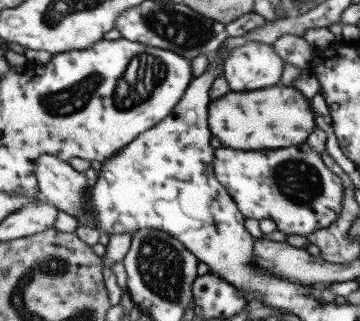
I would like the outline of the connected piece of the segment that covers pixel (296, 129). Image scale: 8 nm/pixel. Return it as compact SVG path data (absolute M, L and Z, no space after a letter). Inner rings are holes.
M282 84L256 91L228 92L210 102L207 108L208 128L224 146L234 150L286 148L305 142L315 128L314 116L307 99L294 87Z

